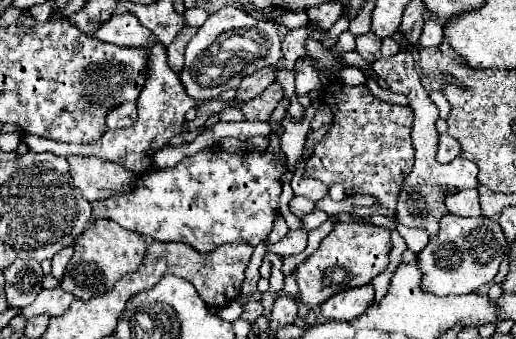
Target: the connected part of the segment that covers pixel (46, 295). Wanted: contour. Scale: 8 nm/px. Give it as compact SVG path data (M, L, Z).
M56 286L52 290L40 290L40 294L38 294L36 302L32 302L32 306L42 306L44 308L42 312L48 316L62 316L68 310L72 300L74 300L72 294L64 292L60 286Z

